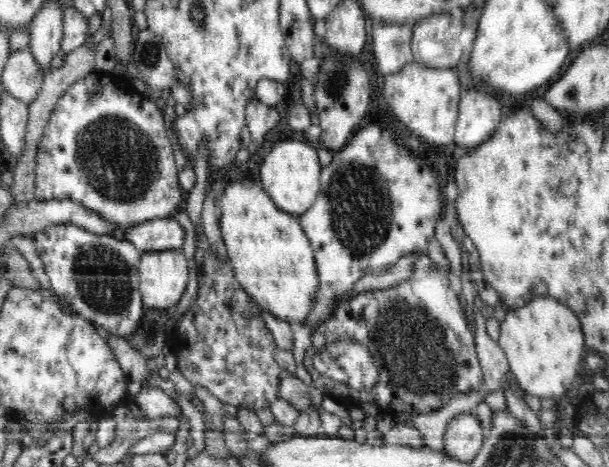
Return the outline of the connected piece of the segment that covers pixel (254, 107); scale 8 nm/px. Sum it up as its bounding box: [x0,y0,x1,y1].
[245,99,282,147]

